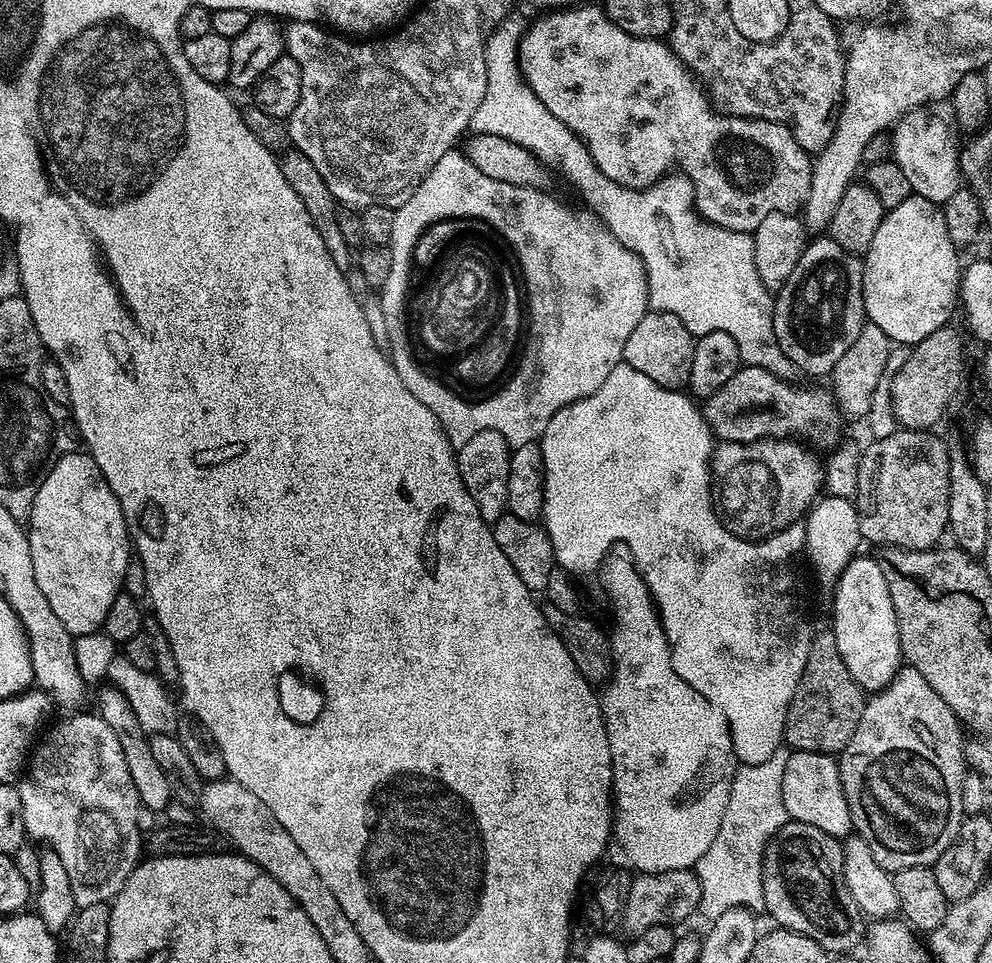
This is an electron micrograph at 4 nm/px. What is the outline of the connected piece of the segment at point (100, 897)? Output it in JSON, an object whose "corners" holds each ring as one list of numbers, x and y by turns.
{"corners":[[83,712,65,715,68,717,61,724,54,725,48,737,35,745,18,784,24,831,33,841,41,840,44,846,62,858,62,866,70,878,70,890,74,890,80,908,115,900,142,856,142,833,138,830,137,819,141,802,138,790,134,790,134,782,130,782,130,770,126,770,122,746,118,738,114,738,114,730,106,726,99,714,92,713,91,716]]}

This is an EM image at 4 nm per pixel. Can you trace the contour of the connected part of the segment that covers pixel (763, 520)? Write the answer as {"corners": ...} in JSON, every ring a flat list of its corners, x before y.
{"corners":[[792,438,786,440,755,440,749,444,739,444,738,442,717,443,712,449,712,498,716,506,716,512,720,515,720,520,726,526,726,530,730,530,735,536,741,536,744,540,757,541,764,539,765,536,771,536,773,532,780,531,787,524,799,521,809,511,813,501,817,499,818,493,816,491,821,491,822,488,822,464,819,459,816,461,815,455,817,456,817,453,811,447,805,446]]}

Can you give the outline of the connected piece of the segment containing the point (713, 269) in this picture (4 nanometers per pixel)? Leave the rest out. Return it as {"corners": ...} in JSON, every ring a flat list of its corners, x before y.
{"corners":[[505,18,487,33,484,49,486,50,486,94,482,98,482,106,474,110,474,118,470,125,476,134,498,134,498,138,506,138,534,154,549,169,560,168,584,195,589,206,601,224,614,234,622,246,626,246,642,262,648,275,648,307,654,312,669,312,682,318,682,326,690,330,693,337,699,338,711,332,730,334,734,342,738,342,738,354,741,365,749,368,761,368,783,380,795,381,798,370,786,354,782,354,782,346,778,346,778,338,774,338,774,303,773,293,762,286,762,278,758,278,758,270,754,267,754,242,751,232,735,232,709,224,700,219,692,199,692,184,683,174,665,174,657,184,650,188,623,188,618,182,606,178,602,170,590,158,588,148,575,136,570,129,530,90,520,72,520,38,526,31,525,21]]}

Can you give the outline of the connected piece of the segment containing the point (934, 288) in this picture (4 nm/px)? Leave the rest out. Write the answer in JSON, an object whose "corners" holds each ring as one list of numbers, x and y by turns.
{"corners":[[913,194,906,198,906,202,887,209,878,231,874,233,874,242,870,242,868,251,862,256,865,317,878,326,882,334,889,336,893,345,911,346,922,342,926,334,934,334,934,330,945,327,951,321,948,319,952,311,957,311,962,271,960,256,954,242,950,242,941,205]]}

